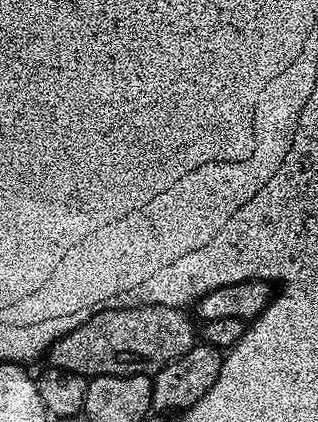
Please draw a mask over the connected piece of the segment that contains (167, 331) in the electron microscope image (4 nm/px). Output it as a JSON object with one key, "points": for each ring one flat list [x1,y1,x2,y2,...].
{"points":[[160,305,104,310,55,342,48,353,49,367,87,378,156,373,196,343,195,321,185,314,182,308]]}

